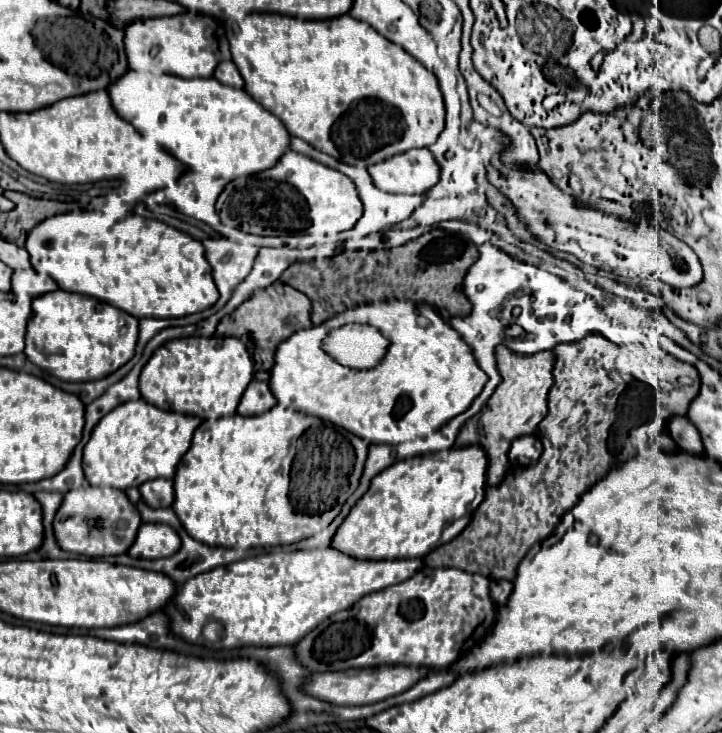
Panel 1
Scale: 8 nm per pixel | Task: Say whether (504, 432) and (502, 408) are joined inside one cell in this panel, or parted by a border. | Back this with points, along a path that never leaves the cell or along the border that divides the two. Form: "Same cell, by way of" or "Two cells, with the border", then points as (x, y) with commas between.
Same cell, by way of (503, 420)

